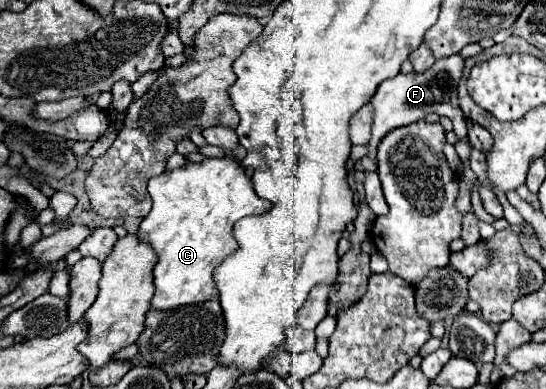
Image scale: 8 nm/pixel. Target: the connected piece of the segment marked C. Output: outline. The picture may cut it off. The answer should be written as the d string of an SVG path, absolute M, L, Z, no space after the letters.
M209 158L209 160L199 162L199 164L187 164L185 168L167 170L167 172L163 172L161 176L155 176L155 178L149 182L149 194L151 194L151 198L153 198L153 210L147 214L147 218L143 218L143 222L141 222L141 226L139 226L139 232L137 232L137 238L143 240L143 242L147 242L147 244L153 248L153 252L157 254L157 258L159 258L157 264L155 264L155 268L153 268L155 296L153 296L153 300L151 300L151 308L153 308L153 310L173 310L173 308L179 308L179 306L199 304L199 302L207 302L207 300L219 298L219 290L217 290L217 286L215 286L215 282L213 282L213 268L215 268L227 254L231 254L231 250L235 250L235 238L233 238L233 234L231 234L233 224L235 224L237 220L245 218L245 216L263 214L263 212L271 210L273 204L267 202L267 200L263 200L263 198L259 198L259 196L255 194L253 184L251 184L251 180L245 176L243 166L241 166L239 162L235 162L233 158Z

